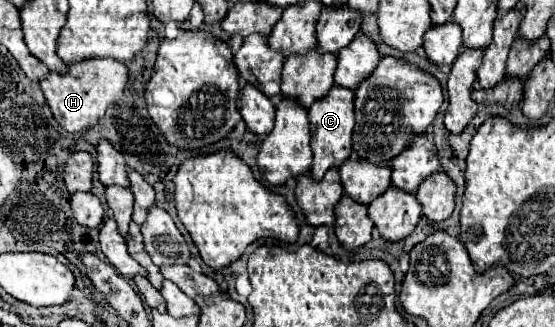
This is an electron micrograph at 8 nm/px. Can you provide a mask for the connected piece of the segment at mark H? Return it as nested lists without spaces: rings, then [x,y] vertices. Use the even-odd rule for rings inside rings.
[[[86,58],[82,62],[66,64],[66,68],[66,74],[50,72],[46,80],[40,82],[40,90],[46,96],[58,124],[74,134],[86,130],[90,124],[96,124],[106,108],[122,96],[128,82],[128,70],[122,62],[110,58]]]

